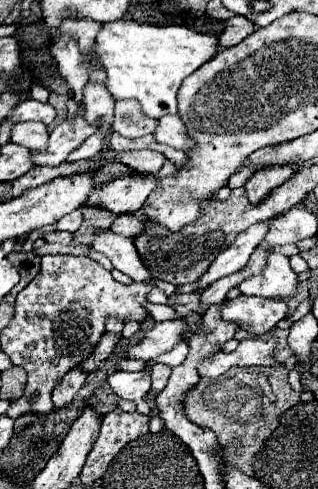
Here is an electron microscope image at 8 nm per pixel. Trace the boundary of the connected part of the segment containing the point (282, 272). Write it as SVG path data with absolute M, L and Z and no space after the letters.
M272 253L268 259L268 267L248 281L242 281L238 289L244 295L258 295L270 299L290 299L298 289L298 275L290 267L290 259L280 253Z

